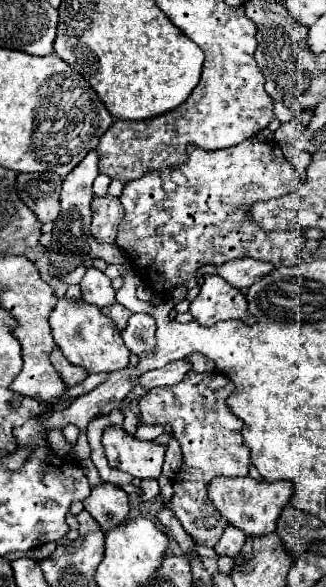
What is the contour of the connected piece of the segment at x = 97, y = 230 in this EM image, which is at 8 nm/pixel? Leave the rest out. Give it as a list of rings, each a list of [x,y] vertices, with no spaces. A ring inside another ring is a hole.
[[[108,195],[108,197],[94,197],[92,201],[92,225],[90,233],[98,243],[114,243],[116,241],[116,229],[122,221],[122,203],[120,199]]]

